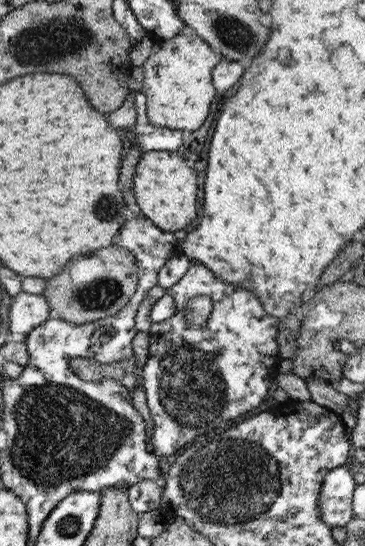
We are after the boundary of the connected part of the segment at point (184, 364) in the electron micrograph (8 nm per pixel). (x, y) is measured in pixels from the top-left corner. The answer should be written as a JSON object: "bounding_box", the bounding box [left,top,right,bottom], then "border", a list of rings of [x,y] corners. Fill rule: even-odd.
{"bounding_box":[143,262,281,456],"border":[[[192,262],[183,277],[166,289],[166,293],[174,297],[176,314],[167,321],[153,324],[148,332],[151,345],[147,363],[143,367],[143,385],[152,417],[153,435],[150,442],[153,443],[154,453],[169,456],[198,436],[228,427],[229,421],[259,407],[275,381],[281,358],[277,345],[279,318],[267,317],[252,291],[225,283],[202,263]],[[196,295],[208,295],[213,301],[213,309],[203,332],[193,330],[183,319],[186,305]]]}

